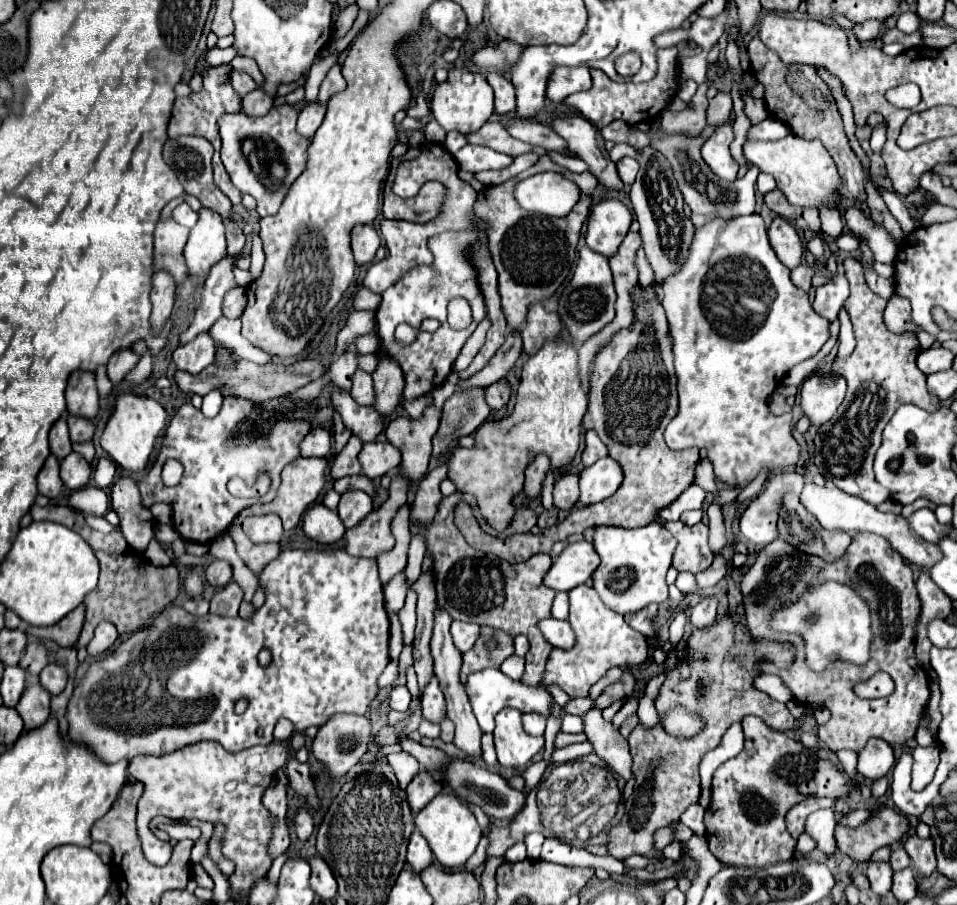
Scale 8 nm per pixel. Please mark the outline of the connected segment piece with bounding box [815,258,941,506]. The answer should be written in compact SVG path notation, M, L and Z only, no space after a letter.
M847 258L845 278L849 280L851 294L845 300L843 308L851 318L857 346L847 360L833 362L833 372L845 376L847 380L847 396L839 406L839 412L835 412L835 416L817 430L815 466L825 480L831 480L843 492L859 496L877 506L889 498L889 492L879 486L873 476L873 458L877 448L881 446L881 432L887 420L901 404L915 404L927 412L933 412L941 404L937 396L929 394L925 376L915 364L917 354L921 352L915 334L893 334L887 330L883 322L883 310L887 300L871 292L863 278L861 262Z

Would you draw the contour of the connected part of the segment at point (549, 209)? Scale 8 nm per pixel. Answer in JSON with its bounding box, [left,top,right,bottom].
[515,172,579,216]

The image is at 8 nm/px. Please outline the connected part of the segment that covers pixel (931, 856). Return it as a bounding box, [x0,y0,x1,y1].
[905,834,937,876]

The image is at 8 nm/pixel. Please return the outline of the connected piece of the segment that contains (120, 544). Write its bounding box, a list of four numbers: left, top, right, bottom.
[31,506,181,646]

